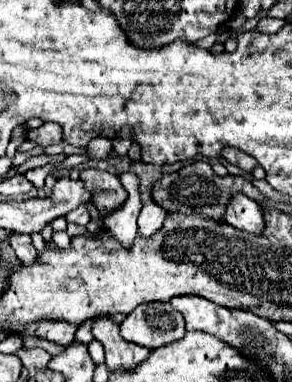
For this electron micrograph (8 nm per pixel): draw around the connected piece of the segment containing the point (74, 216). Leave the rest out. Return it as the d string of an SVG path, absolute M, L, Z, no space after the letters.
M80 204L72 212L68 212L64 218L66 218L66 222L74 222L74 224L88 224L90 222L90 214L88 214L84 204Z

